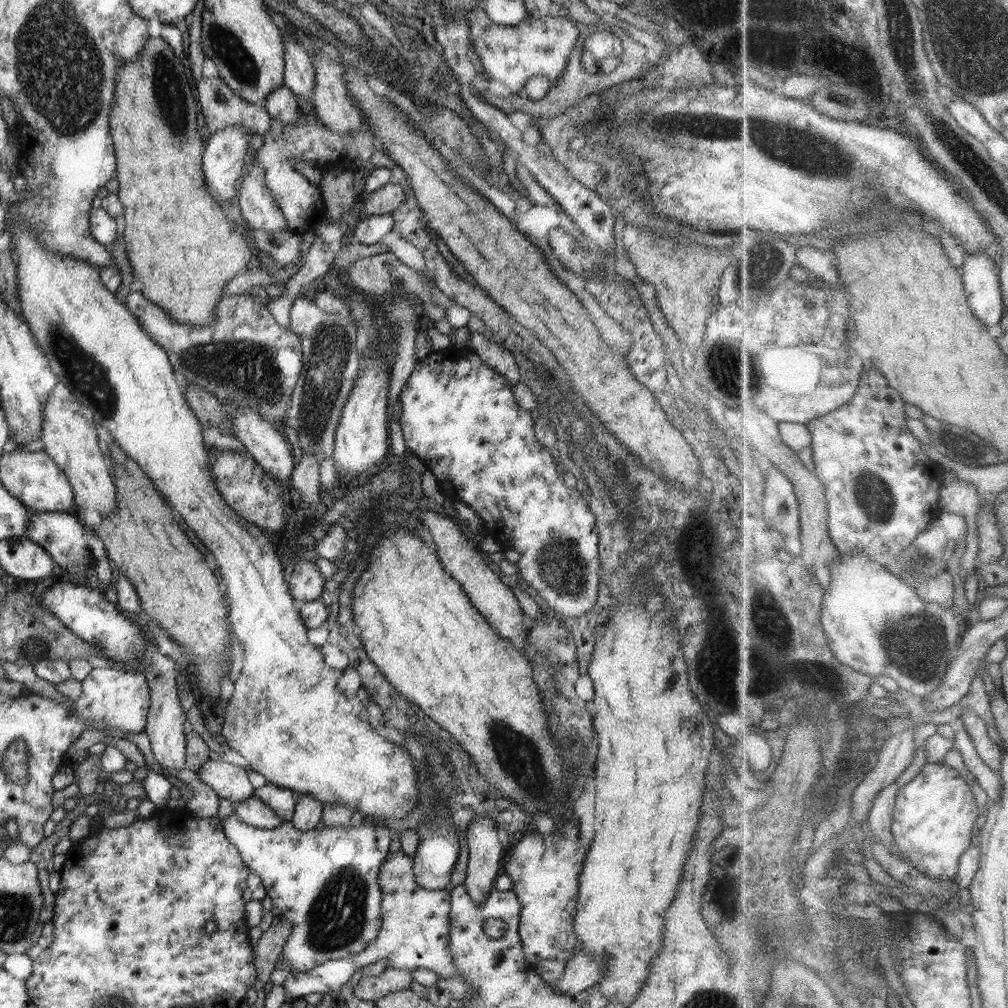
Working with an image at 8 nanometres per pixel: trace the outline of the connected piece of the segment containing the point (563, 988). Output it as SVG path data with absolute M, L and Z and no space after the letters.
M578 950L576 956L568 958L562 977L551 982L550 986L566 996L588 996L602 977L600 973L604 963L604 960L596 960L594 956Z

